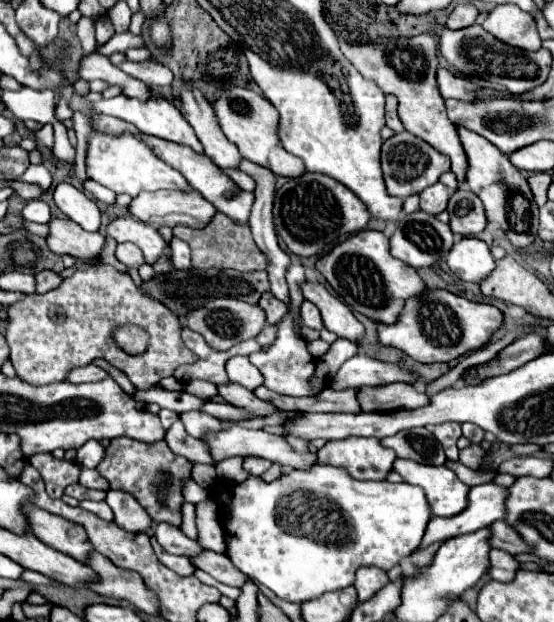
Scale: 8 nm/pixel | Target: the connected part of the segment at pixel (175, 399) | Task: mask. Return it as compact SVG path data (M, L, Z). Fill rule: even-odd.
M154 385L152 389L148 389L148 393L144 391L136 391L134 395L136 401L142 401L142 403L158 403L160 407L166 407L166 409L172 409L176 413L186 413L186 411L192 411L192 409L200 409L204 405L202 399L186 393L186 391L166 391L158 385Z

